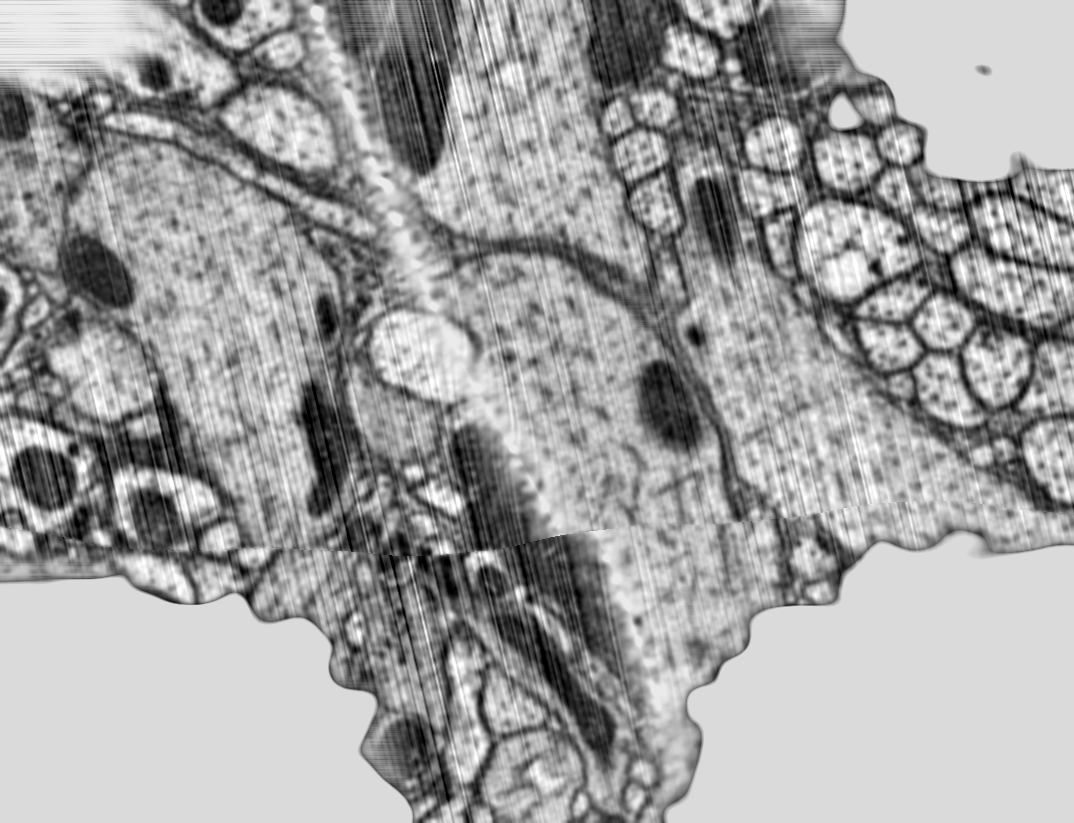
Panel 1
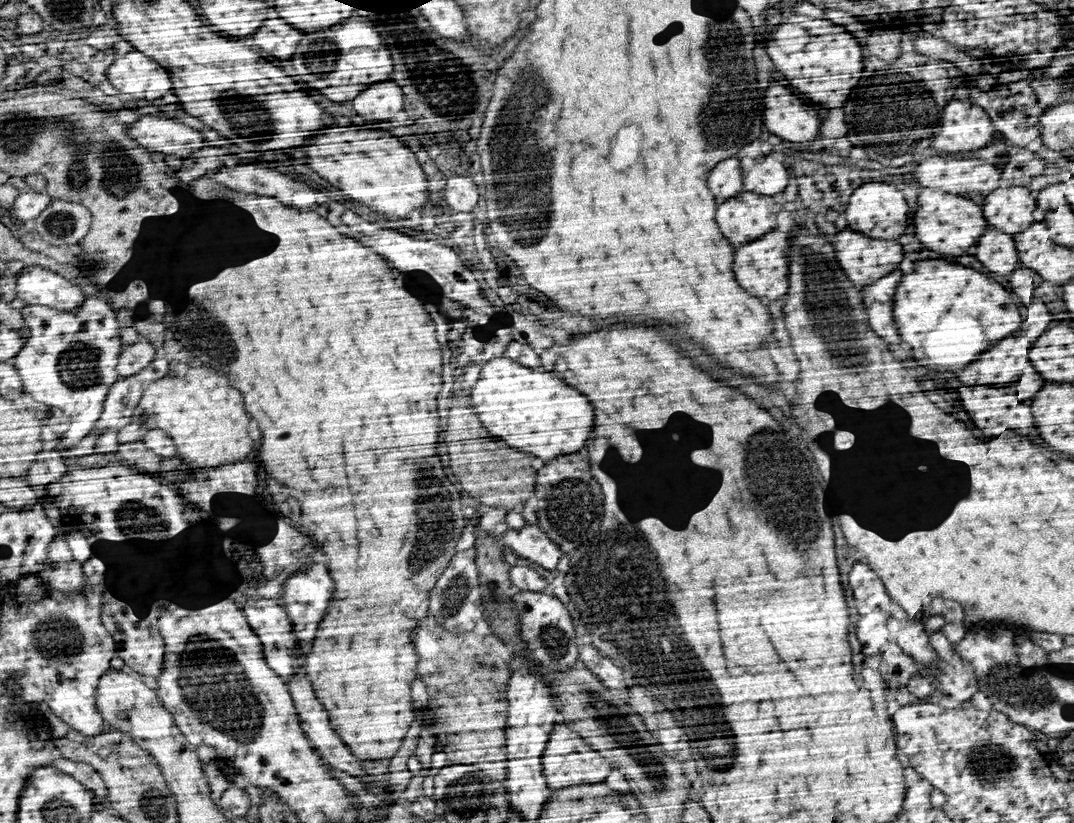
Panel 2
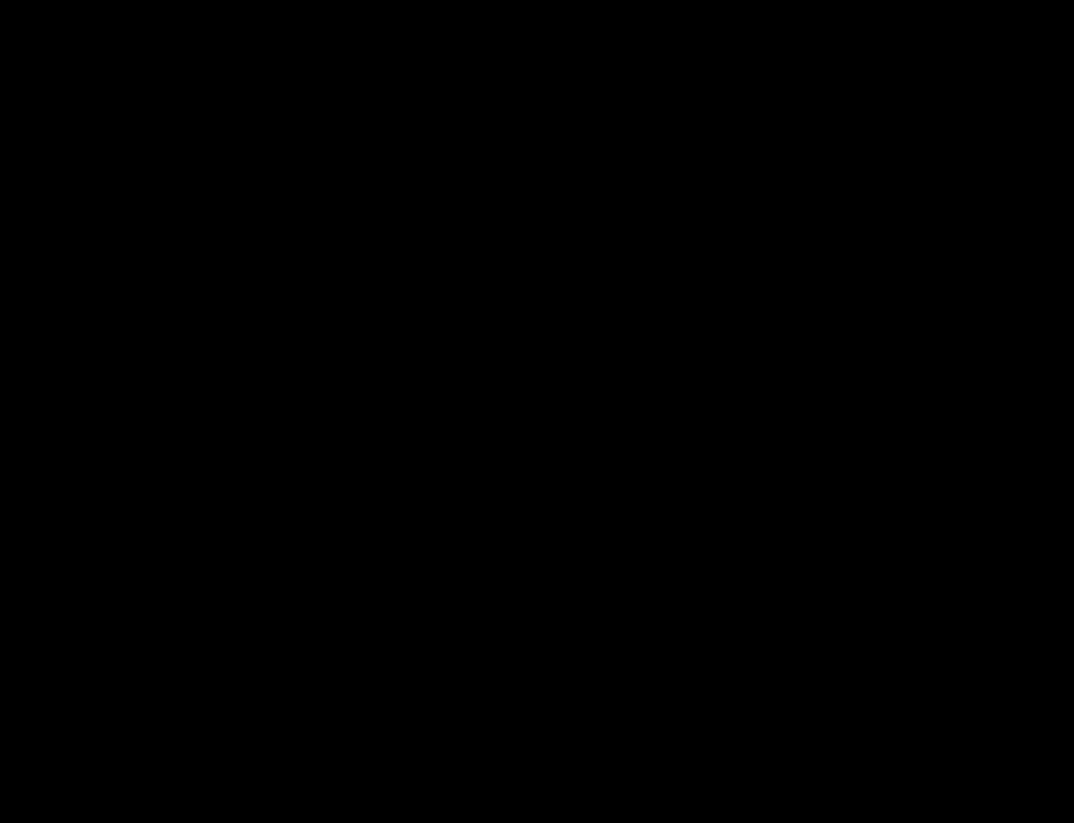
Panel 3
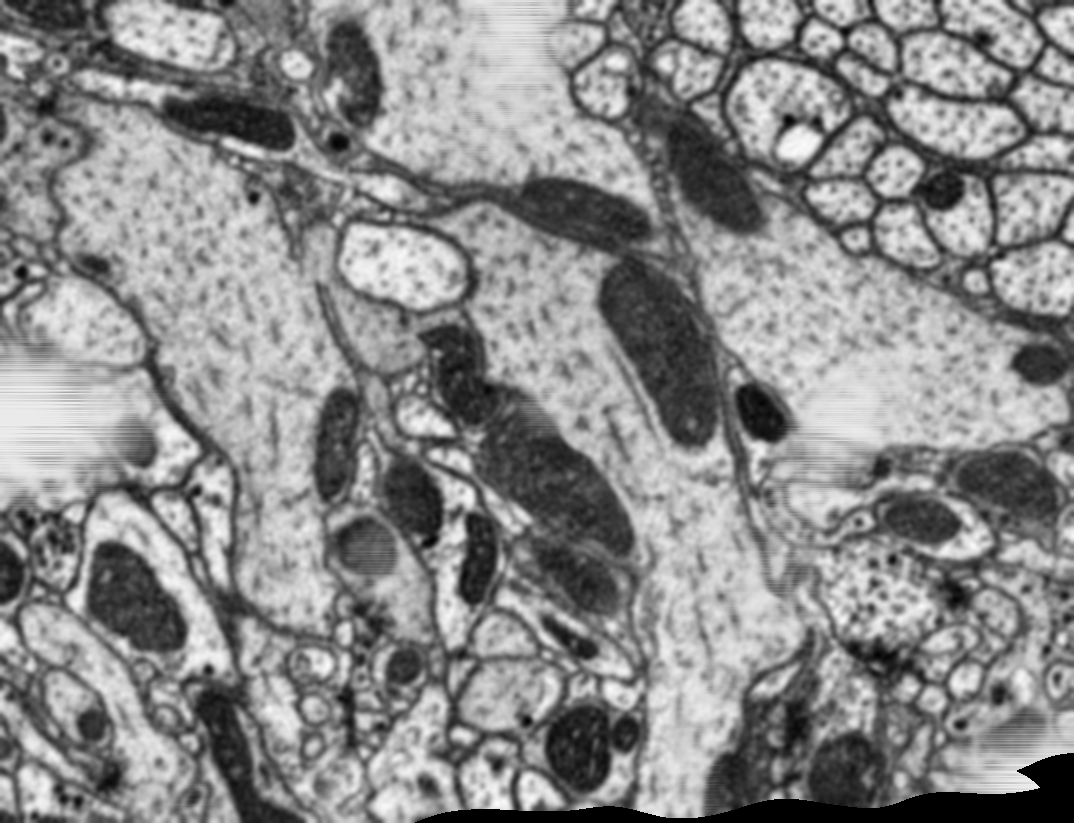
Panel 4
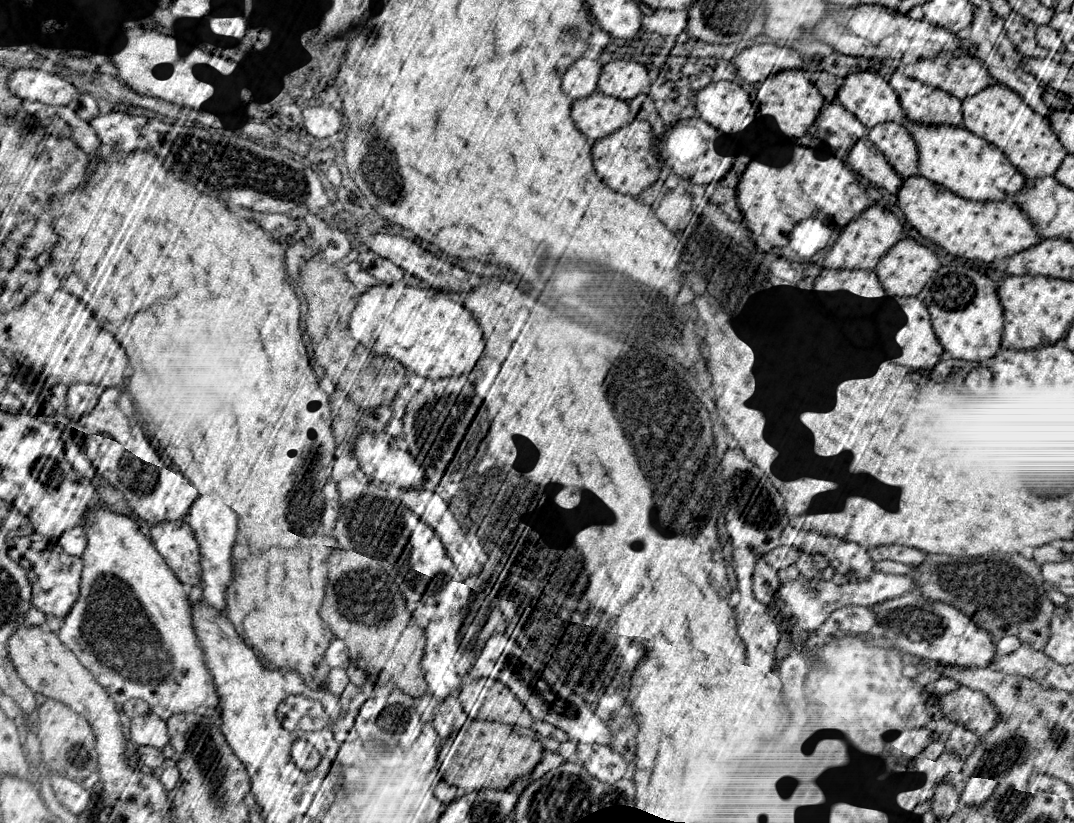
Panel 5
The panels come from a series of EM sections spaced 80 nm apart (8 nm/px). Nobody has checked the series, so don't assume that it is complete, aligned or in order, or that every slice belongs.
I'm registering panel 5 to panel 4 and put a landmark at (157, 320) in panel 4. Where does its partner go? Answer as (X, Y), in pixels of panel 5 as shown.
(135, 345)

